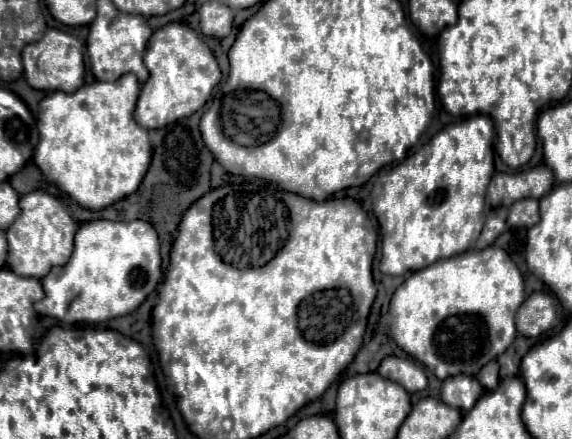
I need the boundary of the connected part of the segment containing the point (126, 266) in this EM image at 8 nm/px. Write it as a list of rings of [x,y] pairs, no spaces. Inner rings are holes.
[[[105,219],[87,221],[75,233],[75,251],[69,263],[65,267],[53,267],[41,281],[45,297],[37,301],[35,311],[55,317],[65,325],[106,322],[135,311],[157,287],[159,279],[161,249],[151,223],[141,219],[129,223]]]

